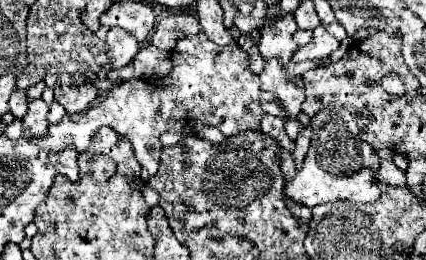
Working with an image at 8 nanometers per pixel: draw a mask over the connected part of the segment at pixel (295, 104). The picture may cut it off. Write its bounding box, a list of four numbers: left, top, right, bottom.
[259,59,305,119]

